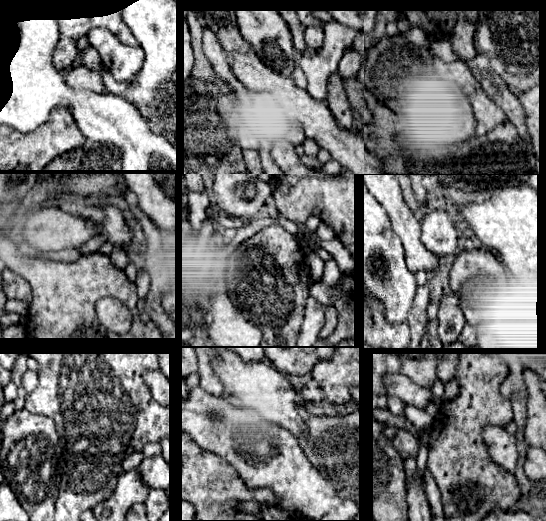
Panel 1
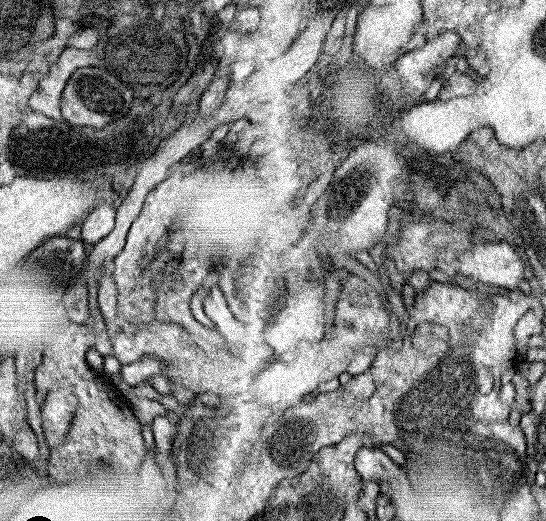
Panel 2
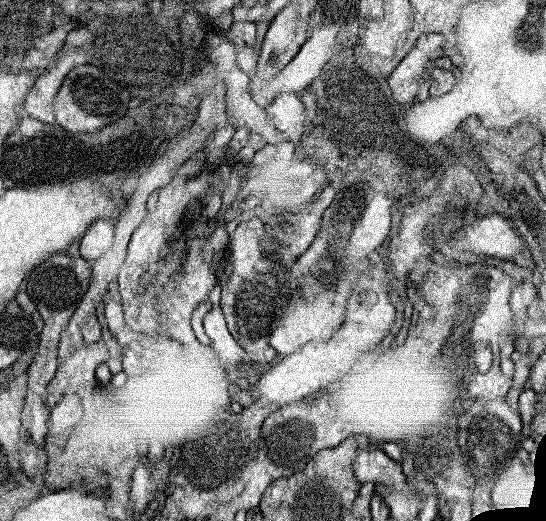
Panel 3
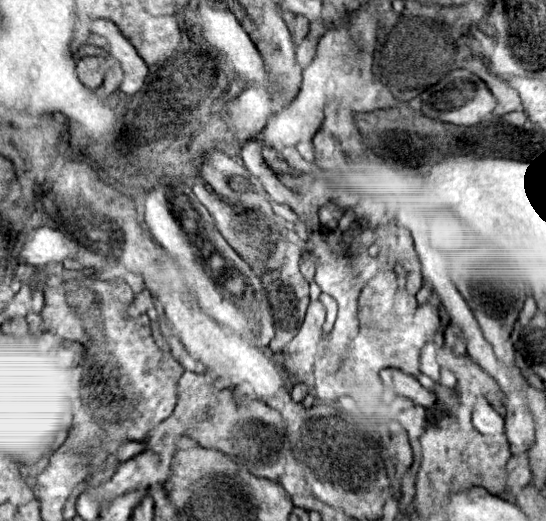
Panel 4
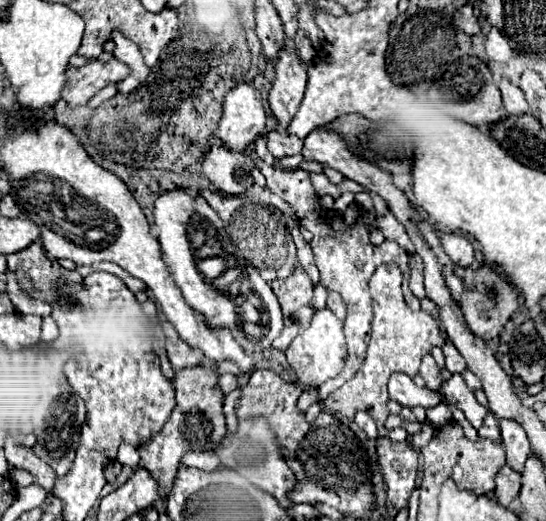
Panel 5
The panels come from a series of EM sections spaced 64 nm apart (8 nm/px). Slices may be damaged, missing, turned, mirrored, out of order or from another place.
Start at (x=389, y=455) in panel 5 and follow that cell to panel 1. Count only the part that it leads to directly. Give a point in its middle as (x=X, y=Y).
(x=408, y=444)

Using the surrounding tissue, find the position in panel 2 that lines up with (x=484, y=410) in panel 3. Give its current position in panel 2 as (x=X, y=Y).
(x=487, y=429)

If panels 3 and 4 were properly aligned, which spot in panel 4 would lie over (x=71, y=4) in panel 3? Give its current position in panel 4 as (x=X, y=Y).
(x=475, y=13)

